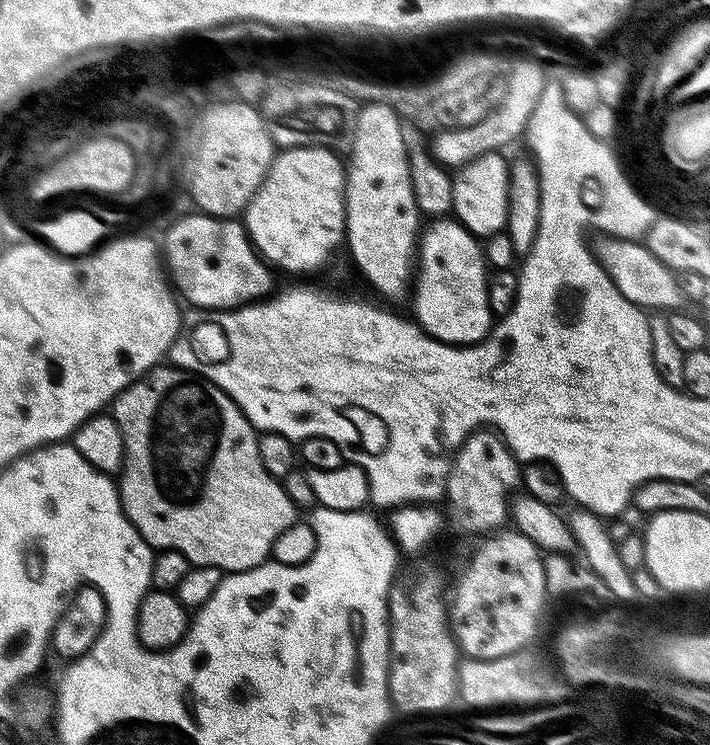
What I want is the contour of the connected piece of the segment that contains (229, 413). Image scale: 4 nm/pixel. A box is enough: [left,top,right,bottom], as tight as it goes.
[110,366,298,574]

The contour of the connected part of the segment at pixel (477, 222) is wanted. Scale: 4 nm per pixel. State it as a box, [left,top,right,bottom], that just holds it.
[452,152,510,238]

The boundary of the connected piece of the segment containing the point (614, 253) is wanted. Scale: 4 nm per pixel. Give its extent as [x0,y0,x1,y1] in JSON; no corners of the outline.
[595,238,685,310]

